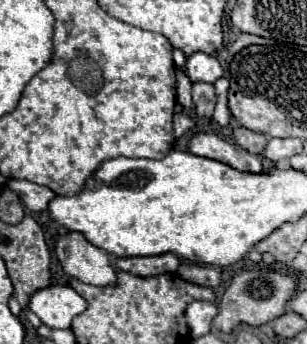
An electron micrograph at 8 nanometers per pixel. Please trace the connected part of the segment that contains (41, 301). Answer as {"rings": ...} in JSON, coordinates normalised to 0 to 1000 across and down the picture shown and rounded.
{"rings":[[[163,831],[124,843],[91,895],[156,953],[228,953],[235,924],[280,901],[280,872],[228,831]]]}

